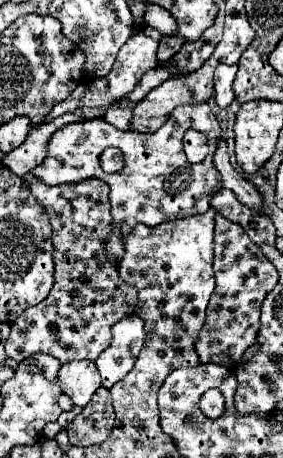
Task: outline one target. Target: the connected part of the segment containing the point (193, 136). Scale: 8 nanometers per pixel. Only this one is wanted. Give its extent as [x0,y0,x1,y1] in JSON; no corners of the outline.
[183,130,209,162]

